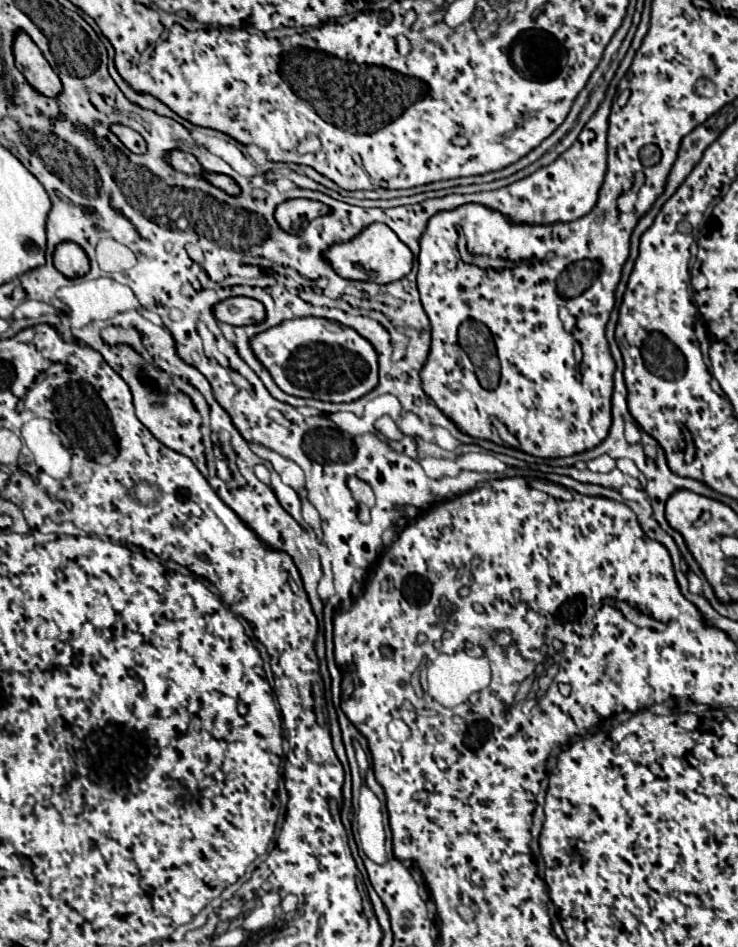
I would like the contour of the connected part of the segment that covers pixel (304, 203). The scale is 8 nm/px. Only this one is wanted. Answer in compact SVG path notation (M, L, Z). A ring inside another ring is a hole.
M290 199L276 207L274 219L280 225L280 229L284 229L292 235L300 235L304 231L304 227L308 227L308 221L312 221L320 215L326 215L328 211L330 211L330 207L326 207L320 201Z

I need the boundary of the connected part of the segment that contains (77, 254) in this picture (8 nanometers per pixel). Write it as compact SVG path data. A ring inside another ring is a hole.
M60 243L54 251L54 267L68 279L76 279L88 273L90 263L86 253L76 243Z

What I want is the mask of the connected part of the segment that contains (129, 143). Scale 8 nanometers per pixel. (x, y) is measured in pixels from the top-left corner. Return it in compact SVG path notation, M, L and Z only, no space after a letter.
M112 125L112 133L124 143L126 149L130 149L132 153L144 153L146 151L146 143L142 139L140 133L136 133L134 129L130 127L124 127L124 125Z

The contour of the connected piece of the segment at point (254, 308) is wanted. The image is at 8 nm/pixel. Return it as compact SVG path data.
M228 297L214 305L214 317L228 325L262 323L266 317L264 305L250 297Z

